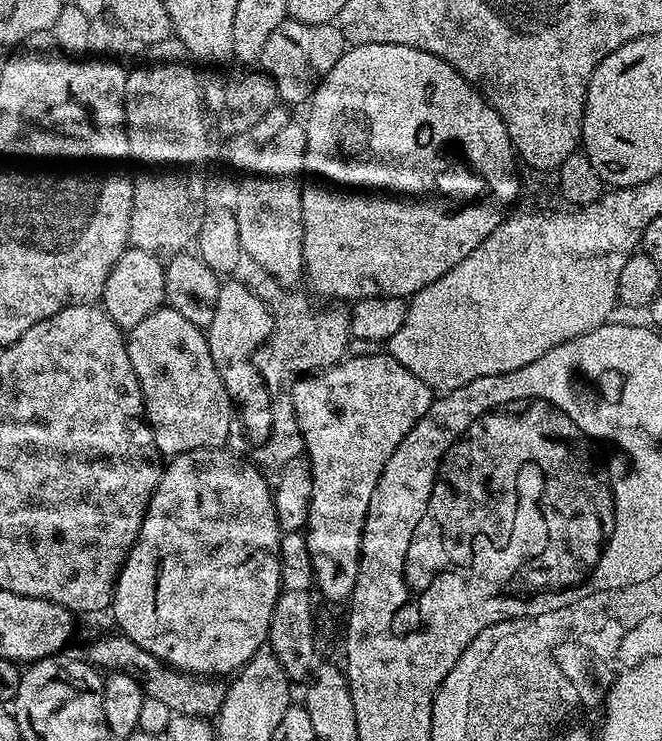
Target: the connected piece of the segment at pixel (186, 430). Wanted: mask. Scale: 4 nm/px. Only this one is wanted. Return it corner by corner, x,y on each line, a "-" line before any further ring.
165,306
150,314
150,318
142,318
138,326
130,329
126,339
130,366
134,366
134,374
144,395
144,415
152,427
161,457
171,458
203,448
224,448
232,424
234,428
234,409
230,394
226,394
226,386
222,386
222,378
214,366
214,358
210,358
207,335
196,328
194,322
182,318
178,310

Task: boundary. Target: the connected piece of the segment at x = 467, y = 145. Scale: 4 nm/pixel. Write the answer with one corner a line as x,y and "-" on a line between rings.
357,44
349,47
342,54
342,58
338,58
338,62
334,62
334,70
330,70
330,74
326,74
324,81
317,86
306,111
308,111
308,120
306,119
308,137
306,138
304,172
307,175
312,175
316,179
316,184
310,185
309,188
307,185
300,193
302,198
302,222
304,223
304,271
306,280
312,283
313,290
320,296
333,296
336,300
348,300
347,302
363,300
365,296
403,296
411,298
415,292
430,286
430,282
442,278
442,274
446,274
451,268
458,266
458,262
462,262
462,258
469,256
475,248
482,246
482,242
486,242
486,238
490,238
490,234
494,234
494,230
498,230
498,226
504,221
504,217
513,211
515,204
512,203
515,202
516,195
522,192
518,157
510,142
510,134
506,130
503,118
480,95
479,90
472,87
470,81
462,78
462,74
458,74
458,70
454,70
454,66
450,66
445,60
430,54
426,50
418,50
414,46
394,46
393,44

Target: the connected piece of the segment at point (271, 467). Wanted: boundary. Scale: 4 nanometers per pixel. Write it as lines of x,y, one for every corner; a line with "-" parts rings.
264,278
261,281
260,285
255,285
254,291
256,297
268,307
272,315
272,337
266,343
260,345
260,349
257,350
254,359
256,368
264,379
264,385
275,393
275,396
272,402
270,434
266,438
266,442
255,449
254,463
265,476
274,478
280,473
282,466
286,466
286,462
291,462
292,459
305,455
304,439
296,421
296,413
292,411
292,397
288,393
289,389
297,380
309,374
319,374
325,368
331,368
333,364
345,359
346,353
349,351
347,348
350,333
348,331
347,311
316,312
315,306
302,293
296,292
300,290
293,290
291,287
282,285
271,278

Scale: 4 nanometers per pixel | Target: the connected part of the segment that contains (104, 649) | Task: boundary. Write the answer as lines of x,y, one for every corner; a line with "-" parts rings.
123,634
115,635
100,636
89,646
88,653
86,653
89,664
105,673
130,674
130,678
134,678
134,682
142,686
145,696
158,698
158,702
170,706
172,713
212,718
219,712
226,691
225,685
219,679
177,672
176,669
168,667
158,658
154,658
154,654
142,650
142,646
130,642
130,638
126,638

